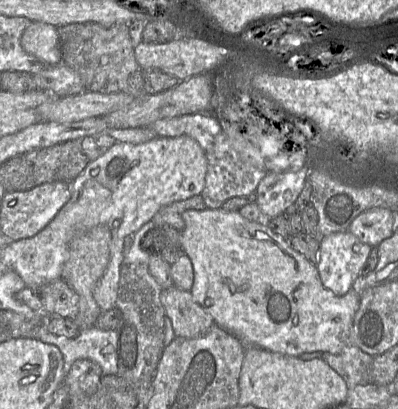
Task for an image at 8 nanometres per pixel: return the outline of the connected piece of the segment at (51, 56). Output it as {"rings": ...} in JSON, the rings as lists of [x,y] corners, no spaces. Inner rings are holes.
{"rings":[[[32,21],[21,37],[23,49],[46,62],[56,65],[62,61],[57,27],[39,21]]]}

